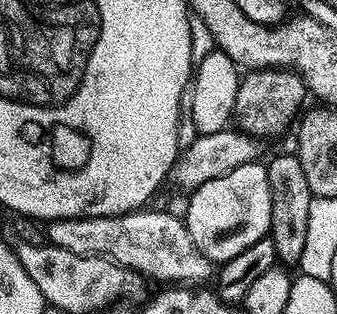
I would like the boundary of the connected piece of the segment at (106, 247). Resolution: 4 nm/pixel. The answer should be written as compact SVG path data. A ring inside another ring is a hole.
M166 209L151 210L88 219L53 219L46 224L45 239L48 244L69 249L69 253L102 255L126 267L128 272L140 271L151 279L160 279L163 285L206 284L203 282L216 274L217 267L193 245L186 222L178 215L170 215Z

